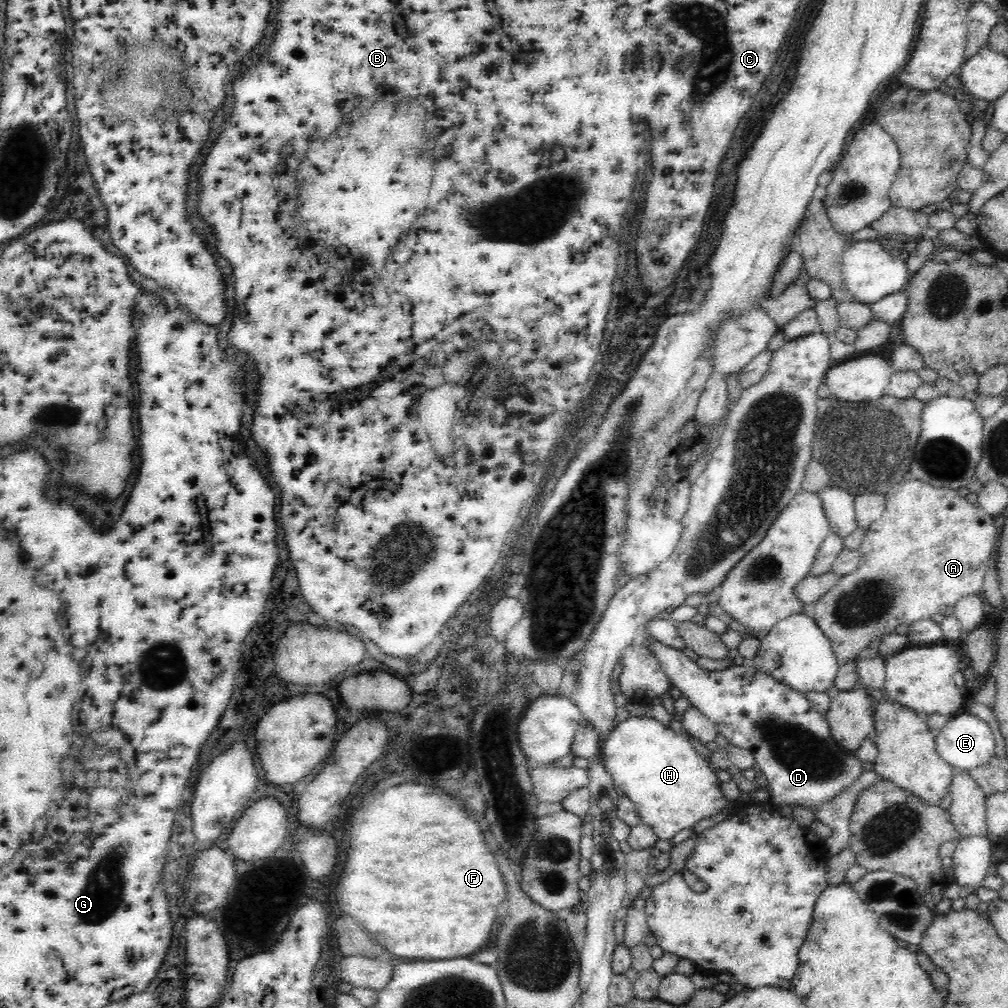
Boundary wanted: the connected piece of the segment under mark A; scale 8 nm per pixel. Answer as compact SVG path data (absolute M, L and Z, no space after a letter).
M904 479L886 493L886 508L880 519L867 529L858 548L861 560L852 574L839 577L816 602L814 619L822 632L831 640L839 666L854 660L870 642L893 633L897 626L920 619L931 619L947 606L955 605L967 594L982 593L984 574L994 557L994 544L999 540L994 517L970 504L956 489L937 488L916 479Z

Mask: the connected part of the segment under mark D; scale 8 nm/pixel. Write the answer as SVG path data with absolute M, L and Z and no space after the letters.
M647 635L647 647L671 680L676 694L686 697L692 706L715 723L717 732L725 736L730 744L752 751L756 764L768 780L769 802L776 808L791 804L792 808L804 806L813 812L823 802L848 788L864 772L864 762L854 752L848 752L837 745L827 720L811 706L805 693L778 682L767 671L758 671L748 662L743 665L732 664L722 670L706 670L684 655L682 650L661 643L650 635Z

